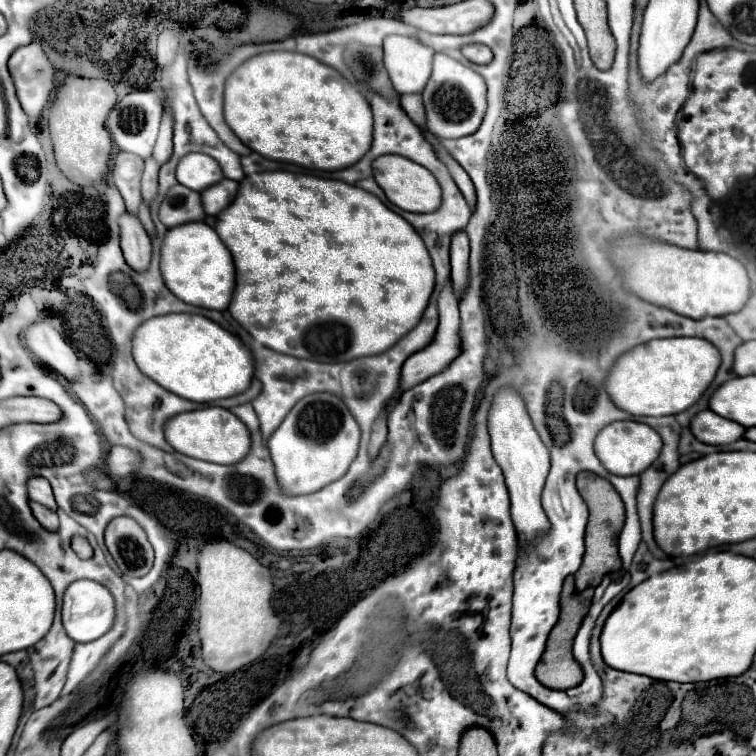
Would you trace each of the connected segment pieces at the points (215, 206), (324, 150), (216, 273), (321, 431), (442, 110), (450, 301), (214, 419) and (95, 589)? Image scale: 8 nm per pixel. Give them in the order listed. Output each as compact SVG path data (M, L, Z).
M223 179L223 181L215 183L213 187L207 187L205 191L201 191L203 211L207 215L217 215L217 211L223 211L233 201L233 195L237 193L237 187L239 187L237 181Z
M265 51L241 63L225 83L223 115L231 131L259 155L315 171L345 169L369 151L373 117L363 95L333 67L293 51Z
M183 223L181 227L167 229L161 245L161 275L167 289L181 301L223 311L229 305L233 293L233 259L217 233L207 223Z
M313 393L297 401L267 441L281 493L309 495L341 479L349 463L357 457L359 437L359 425L339 397L331 393Z
M435 53L433 75L423 91L423 105L427 113L427 131L439 139L459 139L479 129L487 109L487 87L479 73L459 61Z
M451 281L445 283L445 287L441 289L439 293L439 299L437 299L437 305L439 305L439 329L437 329L437 335L435 339L421 351L413 353L405 363L403 363L403 369L401 369L401 383L399 383L399 391L407 391L419 383L423 383L425 379L433 377L435 373L439 373L441 369L445 369L451 361L453 361L453 355L457 355L457 341L459 341L459 299L453 291L453 285Z
M205 407L205 409L195 409L195 411L185 411L181 415L175 415L165 423L163 429L165 441L177 451L193 459L201 461L211 461L211 463L221 463L221 465L233 465L241 461L251 447L249 431L247 427L227 409L223 407Z
M75 581L65 589L63 605L61 605L61 621L67 635L77 643L87 643L101 637L105 631L111 629L115 619L115 601L97 581Z

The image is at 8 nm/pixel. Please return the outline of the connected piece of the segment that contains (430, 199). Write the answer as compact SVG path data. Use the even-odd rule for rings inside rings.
M385 155L373 161L373 177L377 185L385 191L387 199L399 209L413 211L413 213L429 213L435 211L437 203L441 201L441 187L437 187L437 179L425 167L401 155Z

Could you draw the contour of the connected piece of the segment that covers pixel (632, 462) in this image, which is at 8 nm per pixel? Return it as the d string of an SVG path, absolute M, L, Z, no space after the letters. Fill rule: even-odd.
M615 421L607 427L603 427L595 437L595 455L601 461L601 465L613 473L613 475L639 475L649 467L663 447L663 441L655 429L649 425L637 423L637 421Z

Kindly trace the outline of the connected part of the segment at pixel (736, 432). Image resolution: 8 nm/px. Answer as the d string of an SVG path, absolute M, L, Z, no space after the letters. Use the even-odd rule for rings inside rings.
M709 409L699 411L691 419L689 429L695 435L695 439L699 439L701 443L707 443L707 445L727 445L727 443L741 439L745 433L745 427L741 427L725 417L719 417L717 413L713 413Z

